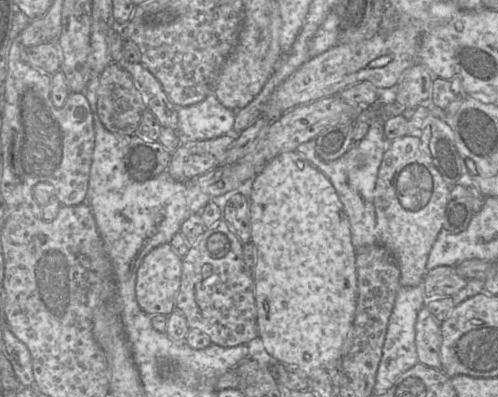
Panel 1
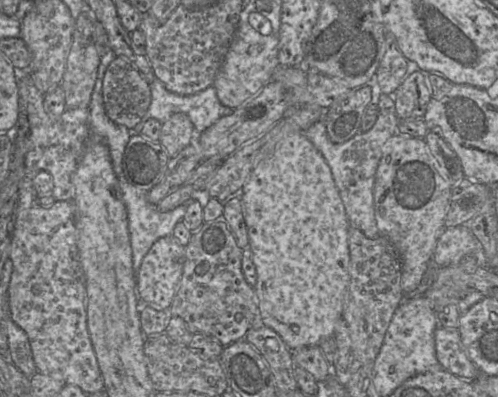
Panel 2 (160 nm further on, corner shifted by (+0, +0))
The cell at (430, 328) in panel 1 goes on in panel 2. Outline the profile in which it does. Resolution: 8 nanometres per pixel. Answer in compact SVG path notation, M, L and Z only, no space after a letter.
M438 326L435 330L435 350L440 366L460 379L474 381L481 375L465 351L458 328Z

